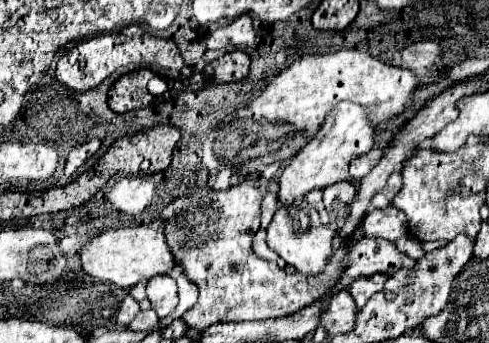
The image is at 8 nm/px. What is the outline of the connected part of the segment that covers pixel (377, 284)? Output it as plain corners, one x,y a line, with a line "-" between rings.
377,272
377,274
373,274
373,276
357,278
357,282
353,282
353,286
349,288
349,292
351,292
351,294
353,294
353,298
355,298
357,310
361,310
361,308
365,306
365,302
367,302
373,294
377,294
377,292
383,288
385,278
387,278
385,274

